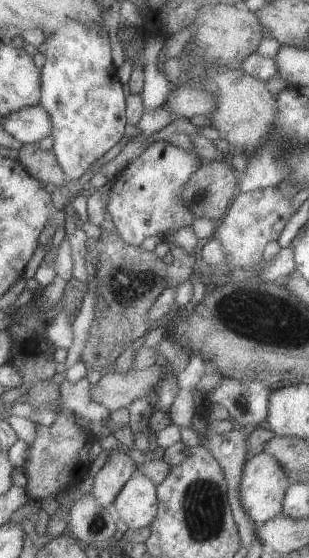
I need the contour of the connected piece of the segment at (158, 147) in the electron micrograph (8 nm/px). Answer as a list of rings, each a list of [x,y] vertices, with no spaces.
[[[159,140],[151,143],[139,157],[133,159],[129,165],[119,171],[110,180],[105,211],[107,217],[113,222],[120,239],[131,246],[139,246],[147,237],[162,237],[171,231],[177,231],[192,224],[197,218],[187,209],[187,205],[183,205],[181,191],[183,191],[189,175],[193,171],[197,171],[199,165],[202,165],[202,163],[197,155],[191,155],[191,153],[179,149],[179,147],[170,145],[165,140]]]

